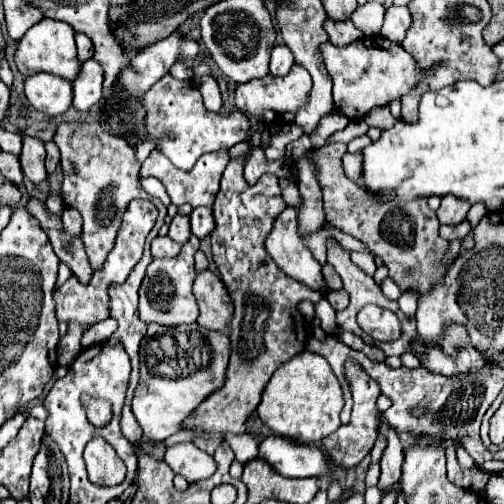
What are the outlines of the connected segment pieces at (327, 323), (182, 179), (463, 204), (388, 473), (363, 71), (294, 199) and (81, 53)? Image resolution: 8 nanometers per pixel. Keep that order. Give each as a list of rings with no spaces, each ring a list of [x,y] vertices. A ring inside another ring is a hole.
[[[322,298],[315,306],[315,317],[321,321],[321,328],[330,334],[337,327],[336,312],[326,298]]]
[[[152,150],[150,156],[142,162],[142,170],[140,170],[140,176],[146,178],[146,176],[154,176],[158,178],[164,186],[166,186],[166,192],[172,200],[174,206],[180,206],[180,204],[190,204],[190,206],[208,206],[212,208],[214,204],[214,198],[218,194],[218,188],[220,188],[220,176],[226,168],[226,164],[230,162],[230,154],[228,150],[218,150],[214,154],[204,154],[196,166],[190,170],[190,172],[182,172],[178,168],[174,168],[174,164],[170,164],[170,160],[166,156],[162,156],[158,150]]]
[[[444,196],[436,214],[438,214],[440,224],[456,226],[462,220],[466,220],[468,210],[470,210],[470,202],[468,200],[462,200],[462,198],[456,198],[456,196]]]
[[[380,416],[380,428],[378,434],[388,438],[388,448],[380,460],[382,466],[382,474],[380,474],[380,482],[378,488],[382,492],[390,492],[392,484],[396,484],[400,480],[402,474],[402,462],[404,462],[404,446],[398,438],[398,432],[394,428],[388,426],[388,422],[384,420],[384,416]]]
[[[364,36],[344,48],[326,42],[320,46],[320,52],[325,57],[328,71],[333,71],[334,107],[350,120],[364,118],[374,106],[386,106],[390,100],[404,96],[422,78],[416,68],[416,60],[412,60],[400,44],[394,44],[382,36]]]
[[[280,179],[279,185],[281,188],[282,197],[288,206],[303,204],[299,190],[294,183],[288,180]]]
[[[76,34],[76,46],[78,46],[78,58],[80,58],[80,62],[86,62],[88,58],[92,58],[92,54],[94,54],[94,46],[90,44],[88,36],[84,36],[84,34]]]

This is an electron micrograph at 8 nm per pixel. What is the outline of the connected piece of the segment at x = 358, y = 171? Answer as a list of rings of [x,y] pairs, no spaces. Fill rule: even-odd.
[[[356,152],[356,154],[346,154],[344,156],[344,170],[346,170],[346,176],[354,182],[362,180],[362,154]]]

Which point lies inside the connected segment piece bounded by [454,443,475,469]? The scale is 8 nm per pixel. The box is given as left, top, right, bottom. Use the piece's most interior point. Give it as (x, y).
(465, 461)

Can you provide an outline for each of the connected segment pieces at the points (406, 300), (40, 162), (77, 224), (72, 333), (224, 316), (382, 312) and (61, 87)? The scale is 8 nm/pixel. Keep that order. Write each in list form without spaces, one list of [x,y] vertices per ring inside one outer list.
[[[415,291],[404,292],[400,296],[400,300],[398,300],[398,304],[400,304],[400,310],[408,316],[414,316],[416,314],[416,302],[418,302],[418,293]]]
[[[10,123],[6,126],[6,130],[21,135],[22,152],[20,152],[18,158],[20,158],[22,172],[24,172],[24,176],[32,184],[40,184],[46,178],[46,170],[44,170],[44,144],[38,138],[28,138],[25,133]]]
[[[66,207],[61,218],[67,234],[71,236],[80,235],[83,221],[80,213],[76,209]]]
[[[70,324],[68,334],[64,338],[60,338],[58,342],[58,364],[60,366],[70,366],[78,352],[80,352],[80,338],[88,328],[82,328],[80,324]]]
[[[210,270],[198,272],[194,280],[194,296],[200,306],[198,324],[206,330],[224,330],[230,324],[234,304],[222,280]]]
[[[374,304],[366,305],[357,315],[360,328],[378,342],[396,340],[400,336],[400,320],[392,311]]]
[[[34,74],[24,84],[28,104],[48,116],[62,116],[72,106],[72,84],[54,74]]]

